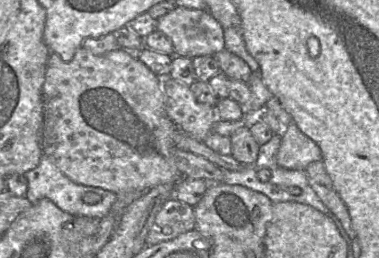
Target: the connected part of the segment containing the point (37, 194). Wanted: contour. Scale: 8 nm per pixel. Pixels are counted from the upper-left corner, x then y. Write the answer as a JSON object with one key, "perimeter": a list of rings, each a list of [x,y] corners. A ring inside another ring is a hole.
{"perimeter":[[[44,153],[41,156],[38,166],[32,170],[27,171],[24,173],[24,175],[28,182],[28,189],[25,194],[25,198],[27,198],[32,204],[37,203],[43,198],[47,198],[52,201],[59,209],[74,216],[85,216],[101,220],[110,212],[111,206],[117,198],[115,193],[104,190],[102,188],[84,186],[72,182]],[[86,192],[95,194],[98,197],[98,200],[93,203],[84,202],[84,195]]]}

